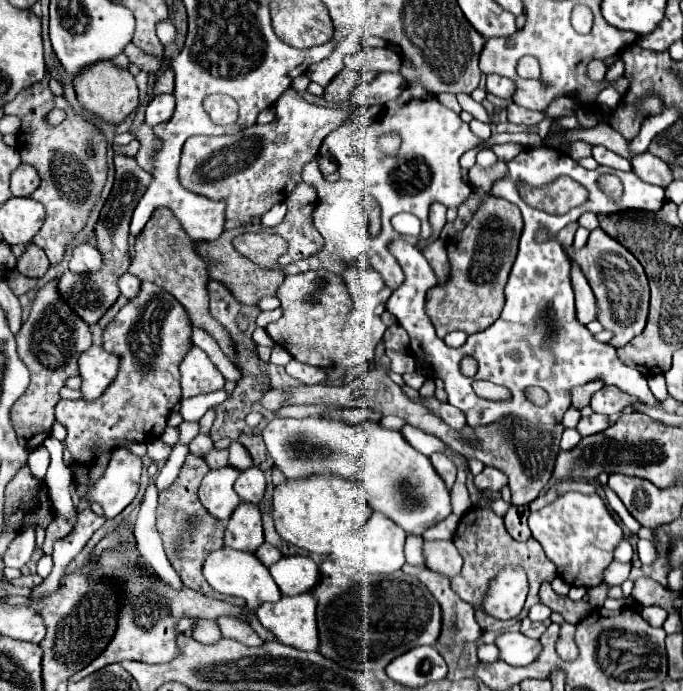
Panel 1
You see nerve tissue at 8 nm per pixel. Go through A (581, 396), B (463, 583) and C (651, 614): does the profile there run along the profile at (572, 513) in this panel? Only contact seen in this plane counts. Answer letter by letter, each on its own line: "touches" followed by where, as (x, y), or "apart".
A: apart
B: touches (546, 554)
C: apart

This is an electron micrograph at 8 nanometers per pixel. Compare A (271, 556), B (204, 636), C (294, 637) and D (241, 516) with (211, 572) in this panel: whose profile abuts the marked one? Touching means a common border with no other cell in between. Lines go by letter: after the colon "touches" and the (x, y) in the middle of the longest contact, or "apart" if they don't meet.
A: touches (261, 561)
B: apart
C: touches (267, 602)
D: touches (238, 549)

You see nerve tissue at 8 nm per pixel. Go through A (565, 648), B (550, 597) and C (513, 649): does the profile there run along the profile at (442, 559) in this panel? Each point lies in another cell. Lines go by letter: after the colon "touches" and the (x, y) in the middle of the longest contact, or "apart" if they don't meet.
A: apart
B: apart
C: apart

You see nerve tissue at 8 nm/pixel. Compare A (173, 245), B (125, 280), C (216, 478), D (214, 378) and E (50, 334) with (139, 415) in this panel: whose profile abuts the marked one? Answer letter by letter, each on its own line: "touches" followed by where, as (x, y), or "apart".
A: touches (172, 295)
B: touches (138, 291)
C: apart
D: touches (179, 372)
E: touches (53, 410)

